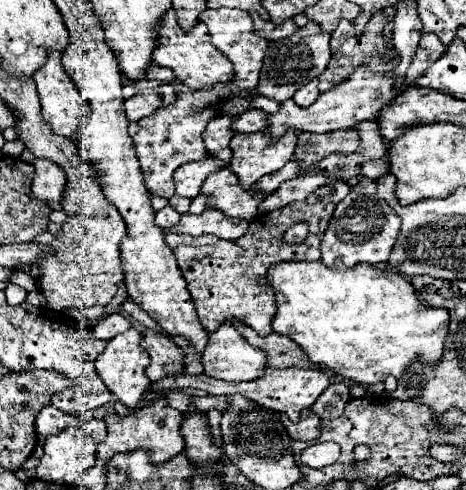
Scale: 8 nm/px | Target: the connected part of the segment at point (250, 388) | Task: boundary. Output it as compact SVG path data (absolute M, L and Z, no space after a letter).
M267 368L265 374L261 378L257 378L257 380L253 380L253 382L227 382L227 380L209 378L205 374L201 374L201 376L181 374L181 376L167 376L167 378L163 378L163 380L159 380L159 382L153 384L153 388L157 388L159 392L197 388L197 390L205 390L205 392L215 394L215 396L221 396L221 394L243 394L243 396L251 398L253 402L261 404L261 406L267 406L271 410L287 414L293 422L299 420L301 410L311 408L311 404L323 394L323 390L327 386L329 386L329 378L319 368L285 368L285 370Z

